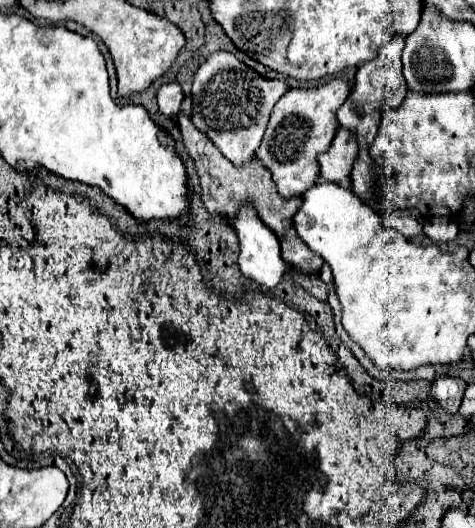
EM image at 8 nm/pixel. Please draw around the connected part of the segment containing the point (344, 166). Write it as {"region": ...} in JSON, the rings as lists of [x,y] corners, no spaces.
{"region":[[[338,129],[330,149],[318,155],[320,177],[330,183],[340,183],[350,175],[354,159],[356,159],[356,139],[352,139],[350,131]]]}

